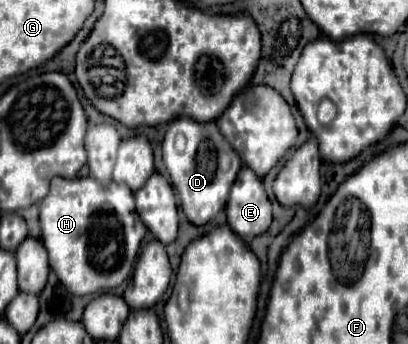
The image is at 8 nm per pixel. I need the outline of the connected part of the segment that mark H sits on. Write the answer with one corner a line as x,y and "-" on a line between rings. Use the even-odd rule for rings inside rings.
53,177
51,179
51,191
45,199
39,201
39,213
41,213
41,241
49,253
49,265
57,273
59,281
73,293
73,295
87,295
87,293
101,293
109,291
117,285
121,285
135,267
135,259
139,253
141,239
147,231
143,221
139,221
139,215
135,211
135,199
133,191
127,189
127,185
119,185
115,181
109,181
107,185
95,181
89,177

